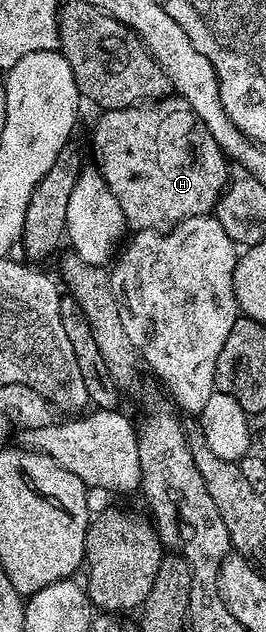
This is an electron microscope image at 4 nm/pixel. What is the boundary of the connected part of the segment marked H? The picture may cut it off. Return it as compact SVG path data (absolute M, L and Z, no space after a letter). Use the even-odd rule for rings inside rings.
M165 97L159 100L159 102L153 101L147 105L104 111L101 116L101 119L96 123L96 155L100 158L98 170L104 176L110 193L114 193L114 197L118 197L118 205L122 205L124 222L129 228L136 231L170 231L182 221L186 221L195 215L207 215L215 208L217 201L219 201L221 195L224 193L224 188L230 182L230 170L228 171L229 160L226 158L225 151L218 145L218 141L214 141L214 137L210 133L208 126L192 112L190 105L185 99Z

